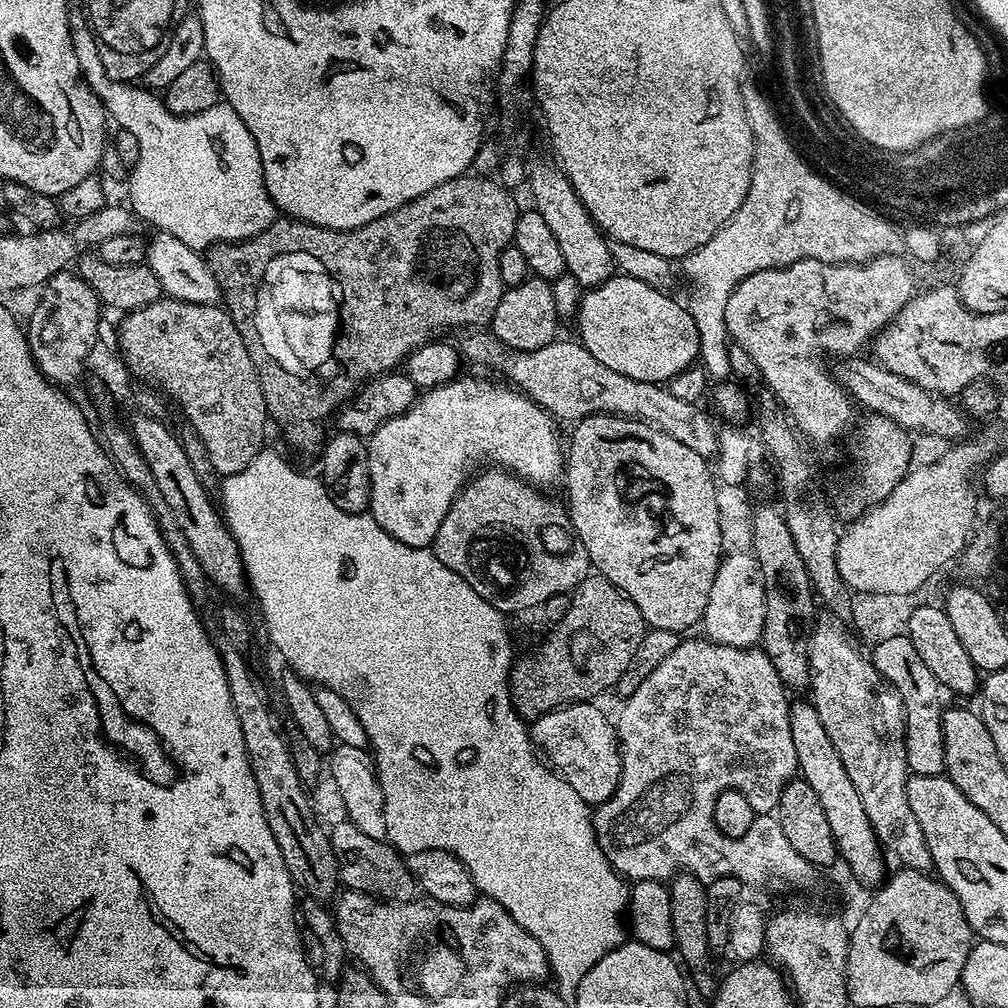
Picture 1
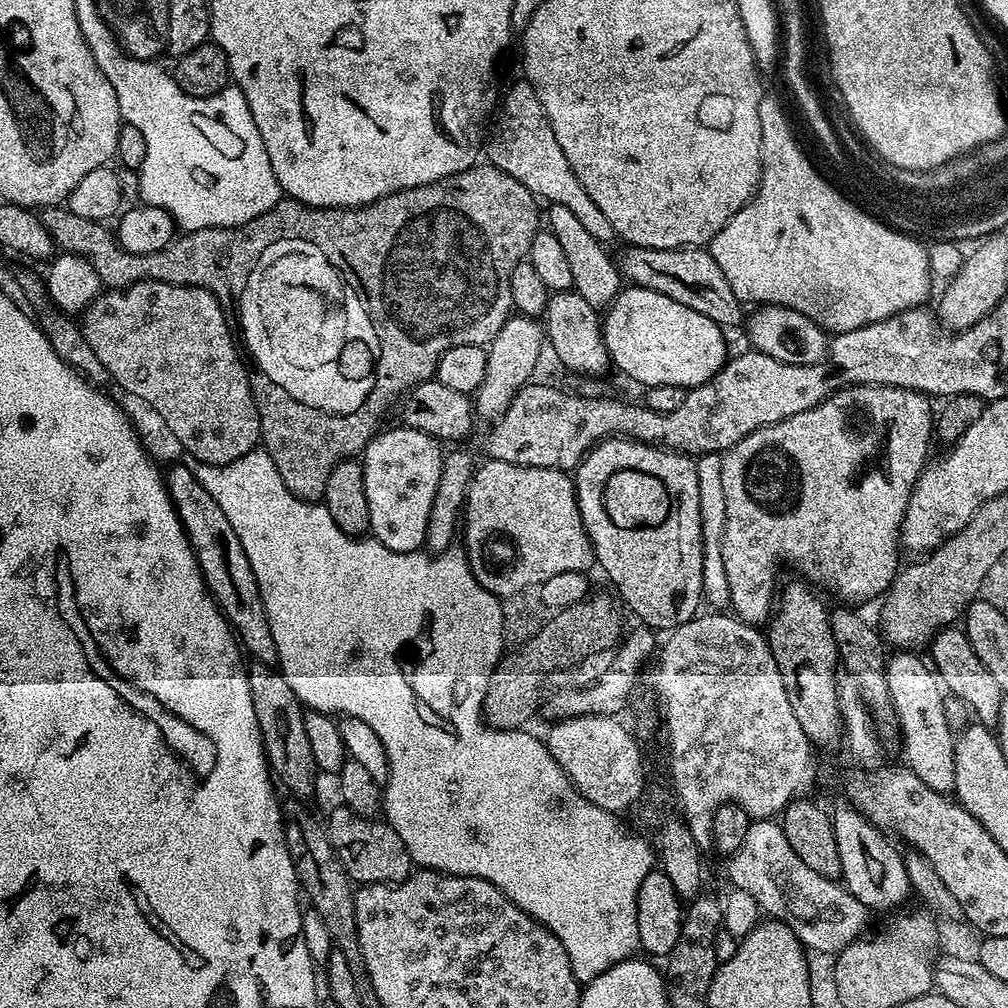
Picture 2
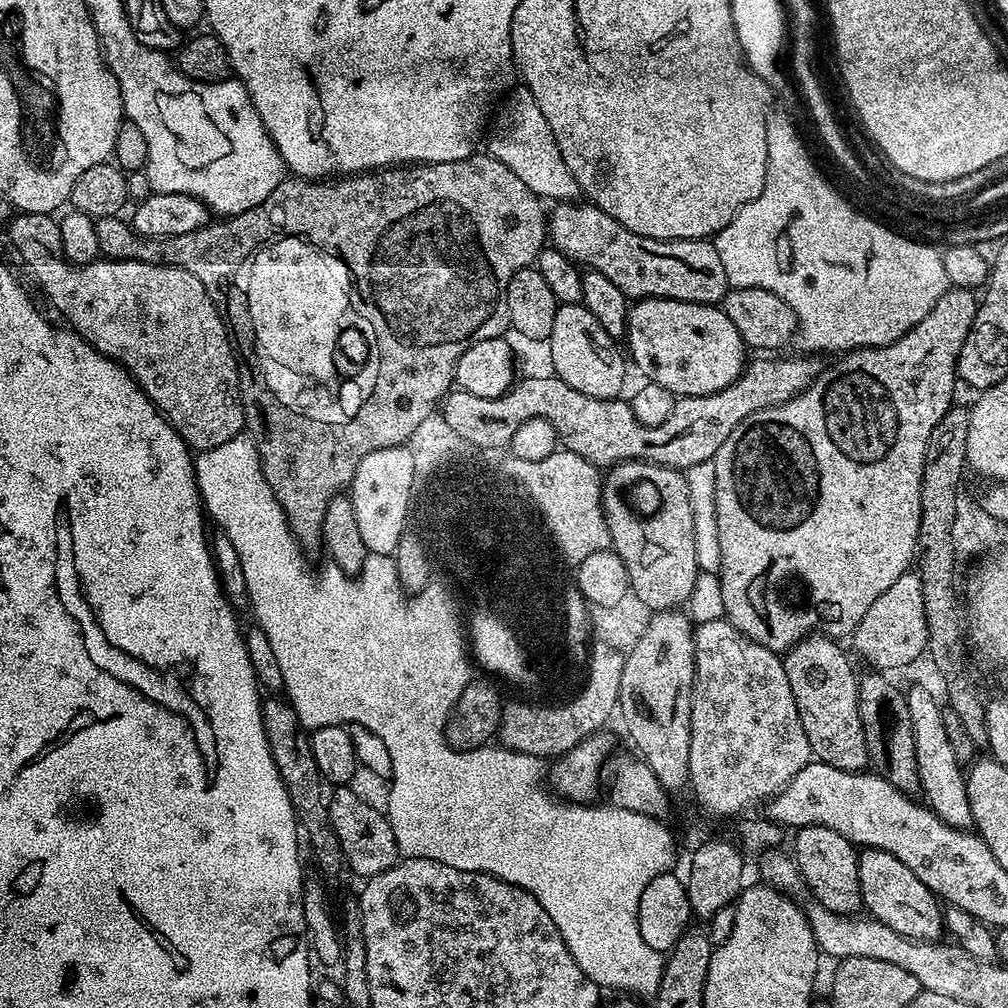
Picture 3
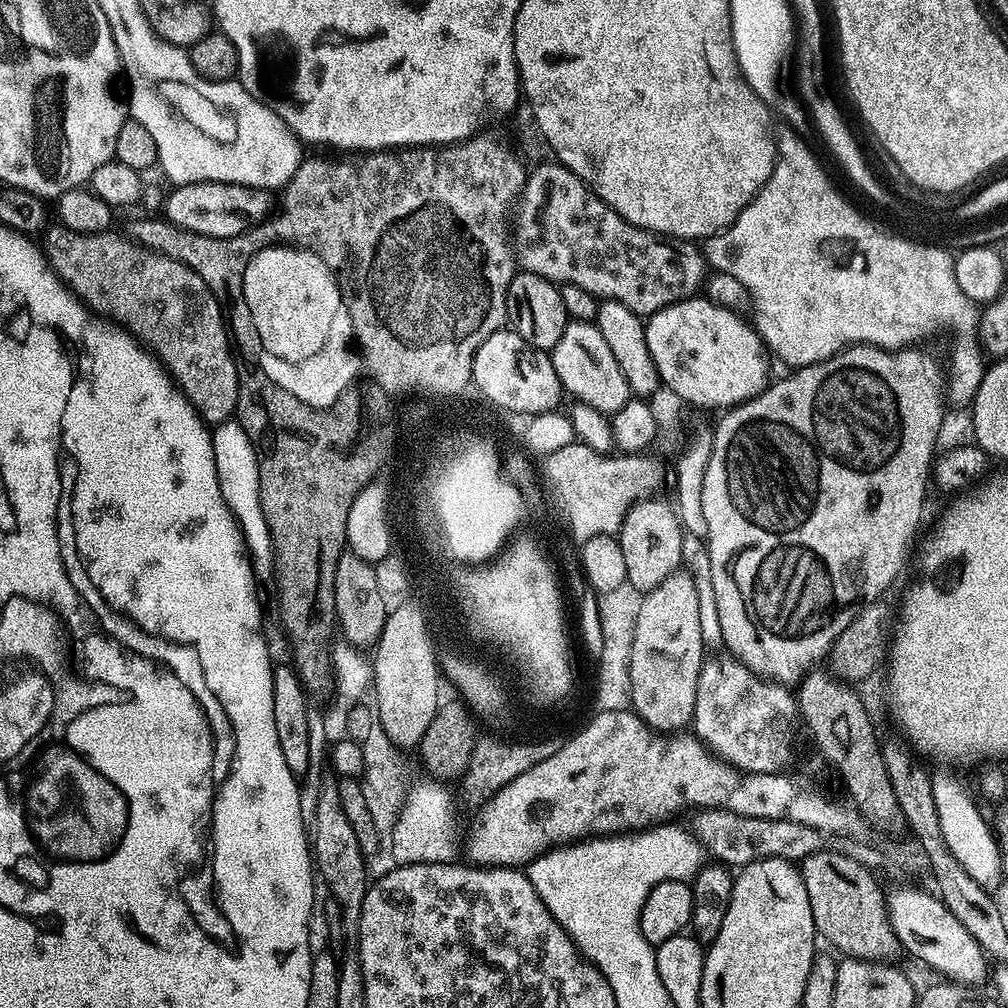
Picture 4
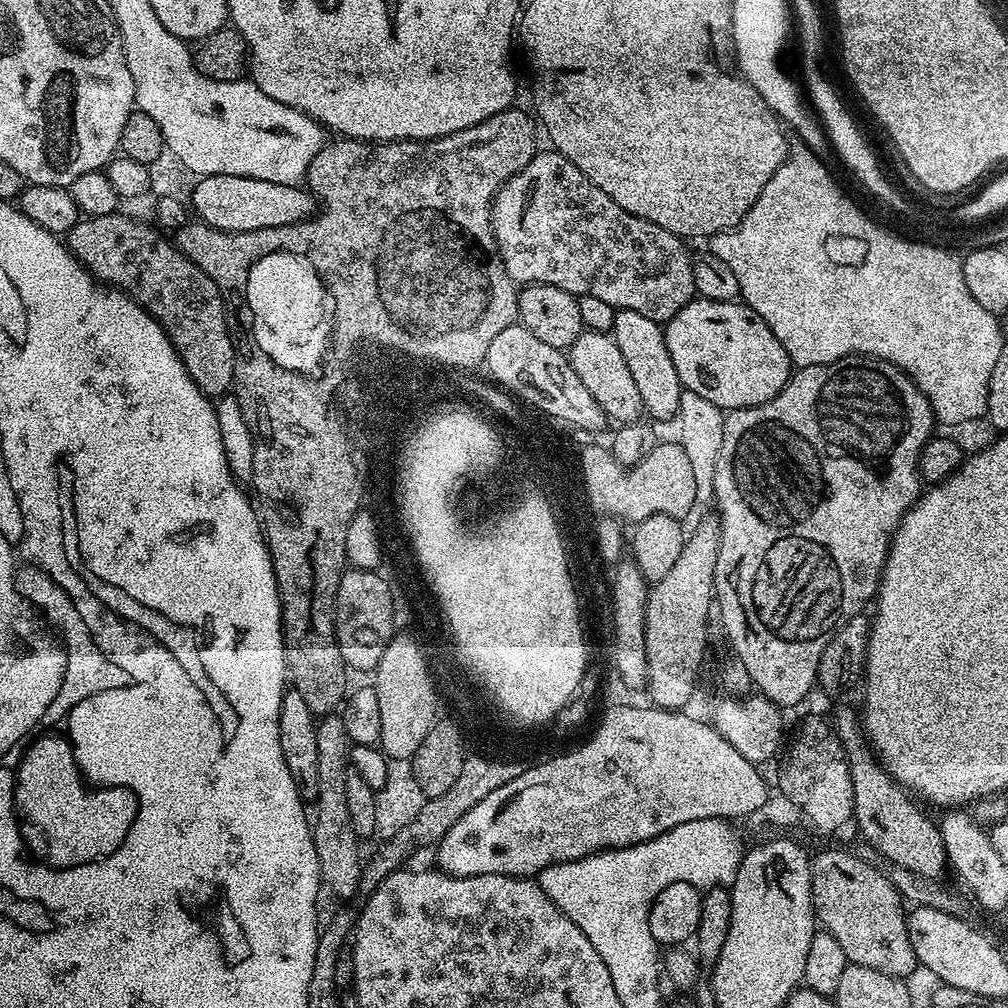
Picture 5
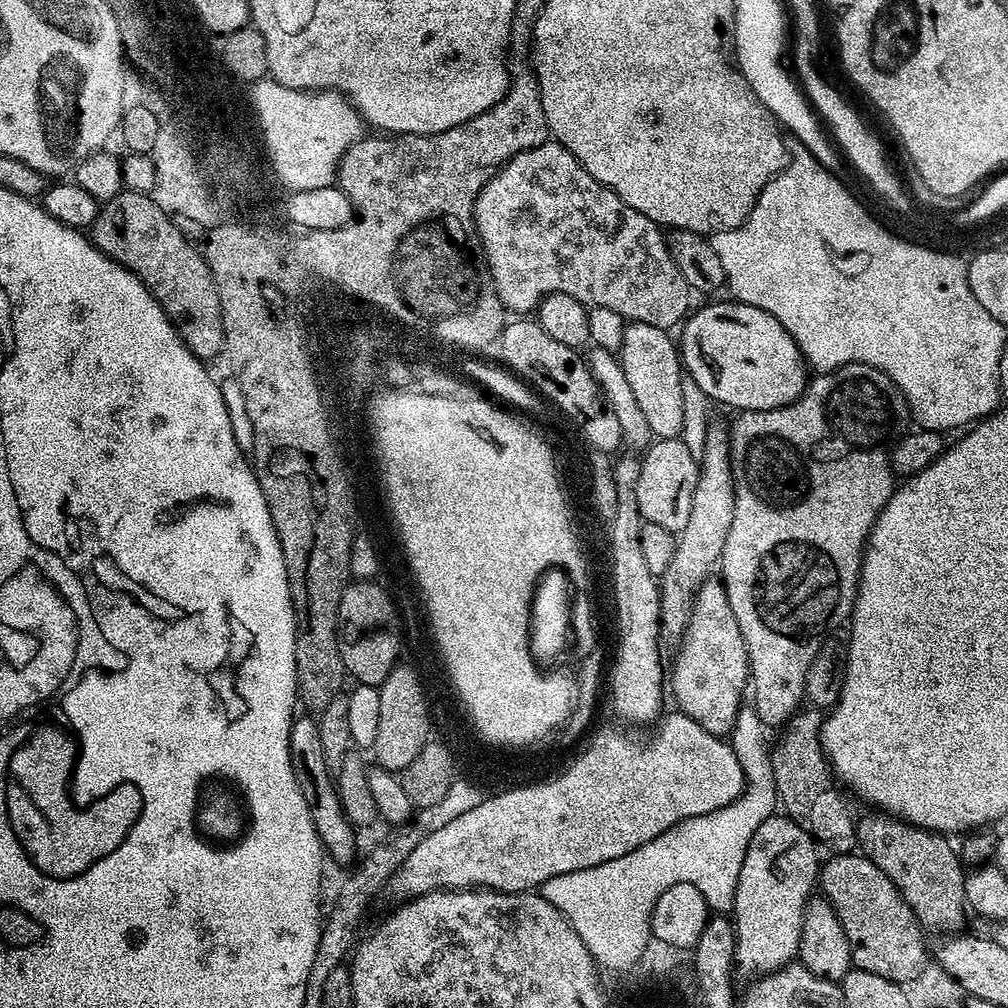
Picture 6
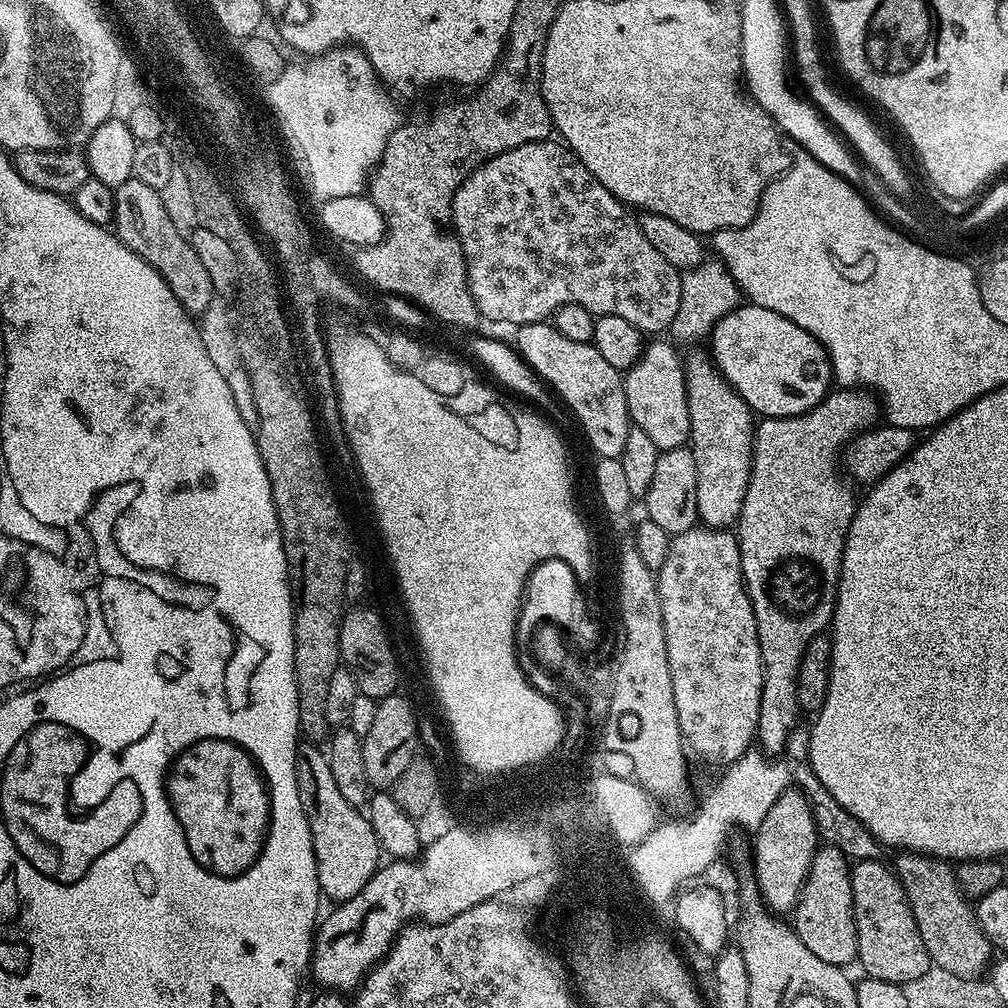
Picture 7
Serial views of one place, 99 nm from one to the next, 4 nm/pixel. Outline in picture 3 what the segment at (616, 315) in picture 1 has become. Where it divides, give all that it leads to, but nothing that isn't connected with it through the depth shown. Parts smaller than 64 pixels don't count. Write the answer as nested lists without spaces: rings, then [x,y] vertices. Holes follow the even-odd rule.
[[[638,300],[628,309],[626,352],[640,367],[642,377],[650,378],[658,386],[665,387],[676,398],[714,394],[730,386],[740,377],[746,363],[746,345],[726,314],[710,304],[687,304],[681,300]]]

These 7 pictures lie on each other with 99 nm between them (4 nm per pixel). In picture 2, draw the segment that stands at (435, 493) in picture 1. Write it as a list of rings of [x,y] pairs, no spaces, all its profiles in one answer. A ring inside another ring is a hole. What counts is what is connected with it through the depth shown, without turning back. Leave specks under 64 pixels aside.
[[[395,427],[373,436],[362,451],[370,532],[390,550],[419,552],[426,544],[430,506],[440,477],[441,445],[417,428]]]

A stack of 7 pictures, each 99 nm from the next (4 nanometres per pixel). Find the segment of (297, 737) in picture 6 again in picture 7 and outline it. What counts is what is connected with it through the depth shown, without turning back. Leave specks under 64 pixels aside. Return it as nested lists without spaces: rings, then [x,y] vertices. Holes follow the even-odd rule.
[[[300,742],[296,745],[296,785],[298,786],[298,798],[302,802],[302,810],[308,819],[312,845],[316,855],[316,869],[318,870],[318,882],[320,891],[325,897],[328,896],[332,902],[343,902],[354,898],[370,882],[370,878],[381,867],[382,849],[378,838],[372,829],[372,823],[368,821],[367,815],[357,805],[346,802],[334,782],[334,774],[330,774],[330,762],[328,753],[319,743]]]

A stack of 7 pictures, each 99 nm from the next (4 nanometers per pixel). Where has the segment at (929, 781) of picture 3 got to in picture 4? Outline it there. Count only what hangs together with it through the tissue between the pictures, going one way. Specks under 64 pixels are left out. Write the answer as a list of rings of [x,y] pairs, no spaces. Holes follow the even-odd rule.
[[[932,772],[932,789],[934,790],[934,806],[938,806],[938,822],[942,826],[942,838],[946,838],[946,846],[950,846],[950,854],[962,862],[966,874],[974,878],[984,888],[995,889],[1002,869],[1000,866],[1000,846],[994,835],[993,825],[976,809],[977,797],[964,789],[964,784],[956,776],[948,772]]]

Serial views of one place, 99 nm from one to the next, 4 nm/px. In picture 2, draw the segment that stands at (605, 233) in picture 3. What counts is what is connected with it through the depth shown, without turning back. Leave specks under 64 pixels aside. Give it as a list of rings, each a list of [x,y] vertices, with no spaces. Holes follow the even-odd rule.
[[[628,246],[623,250],[625,252],[618,256],[618,267],[621,277],[629,285],[666,294],[666,298],[674,298],[674,302],[682,302],[682,306],[690,306],[690,310],[706,314],[706,318],[718,325],[729,326],[739,322],[740,316],[736,313],[738,301],[734,290],[730,290],[730,282],[726,282],[718,262],[714,262],[707,247],[654,250]]]

